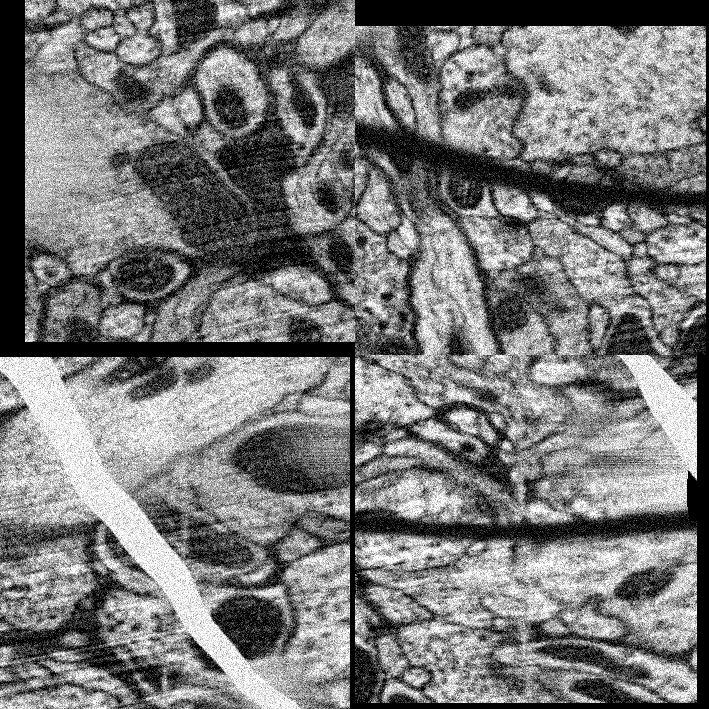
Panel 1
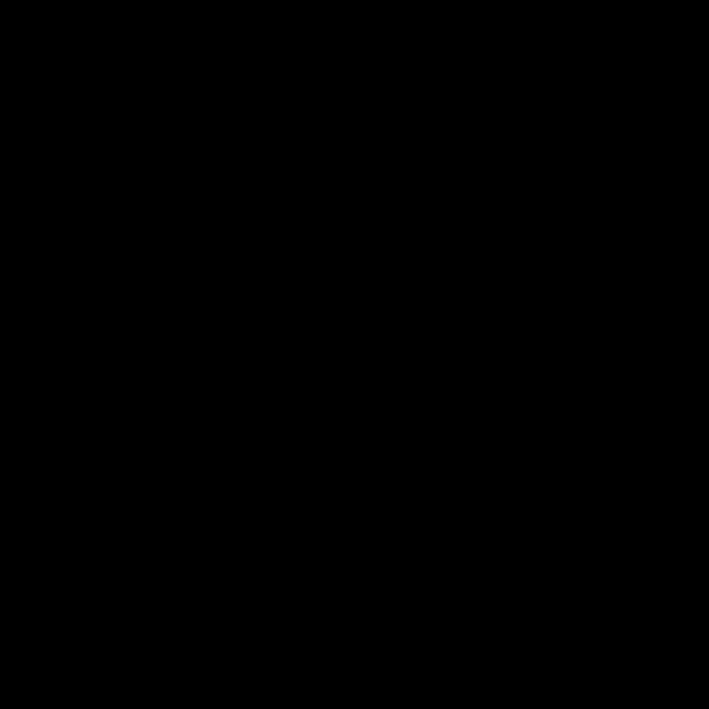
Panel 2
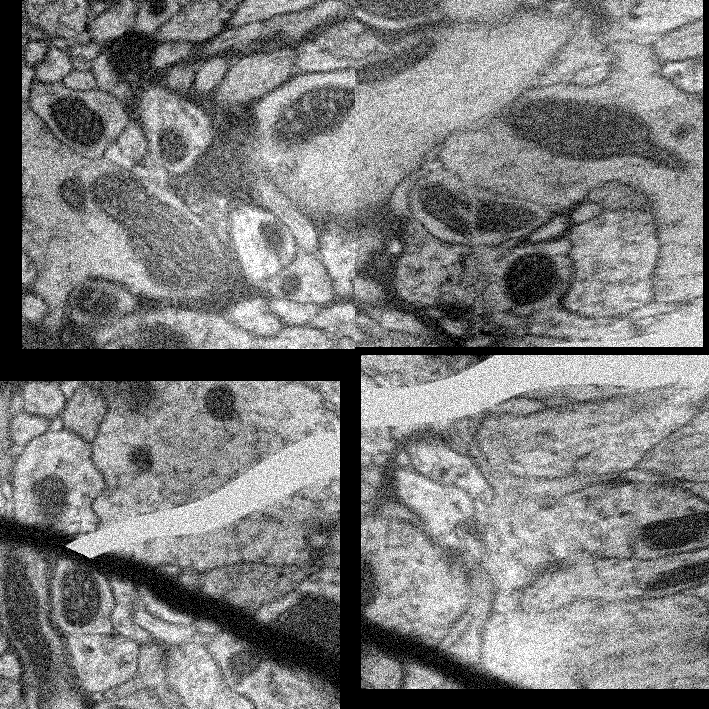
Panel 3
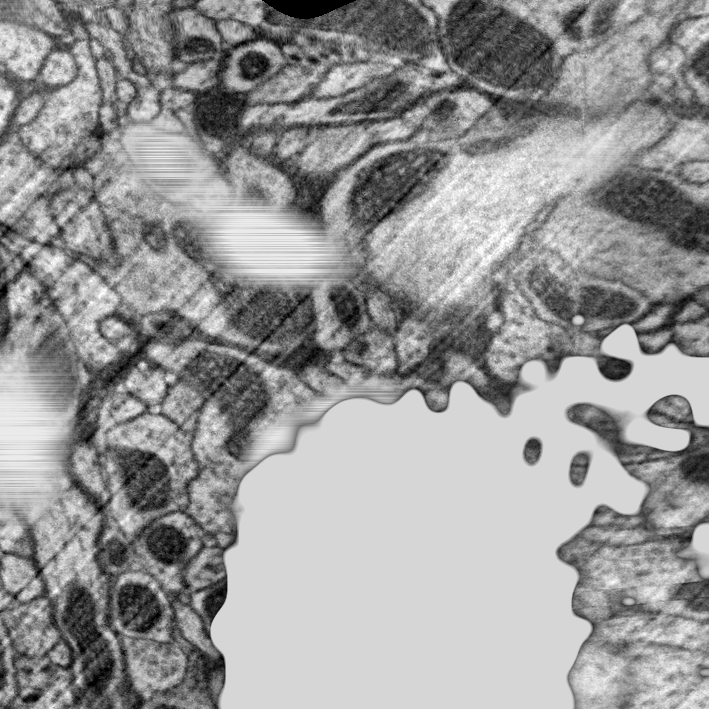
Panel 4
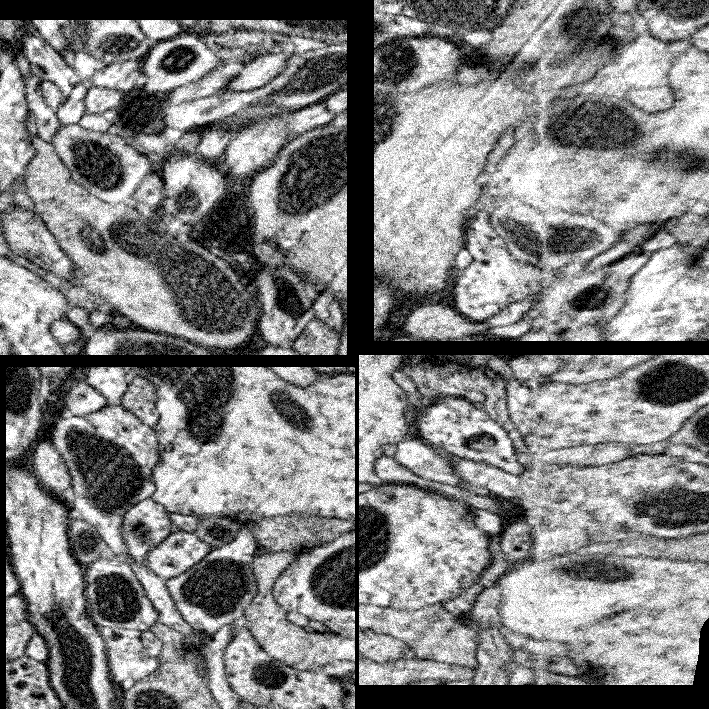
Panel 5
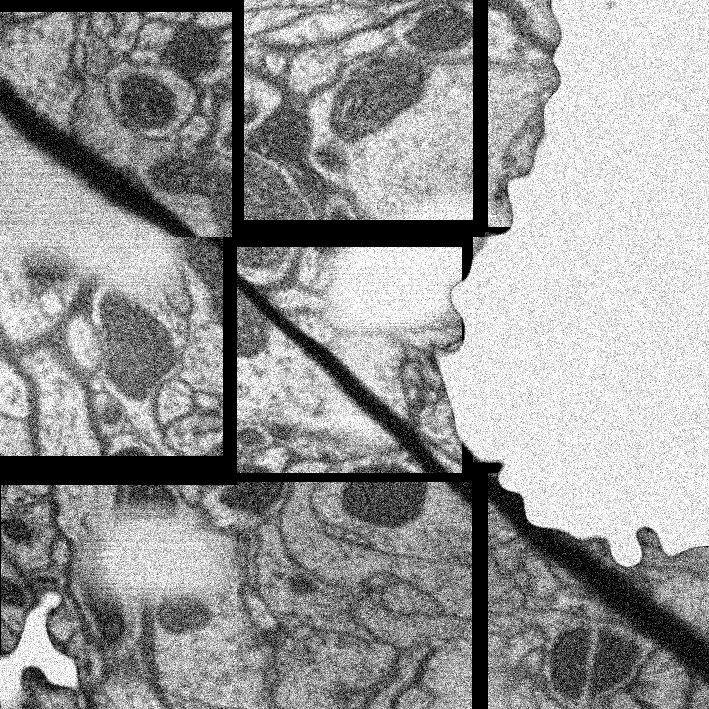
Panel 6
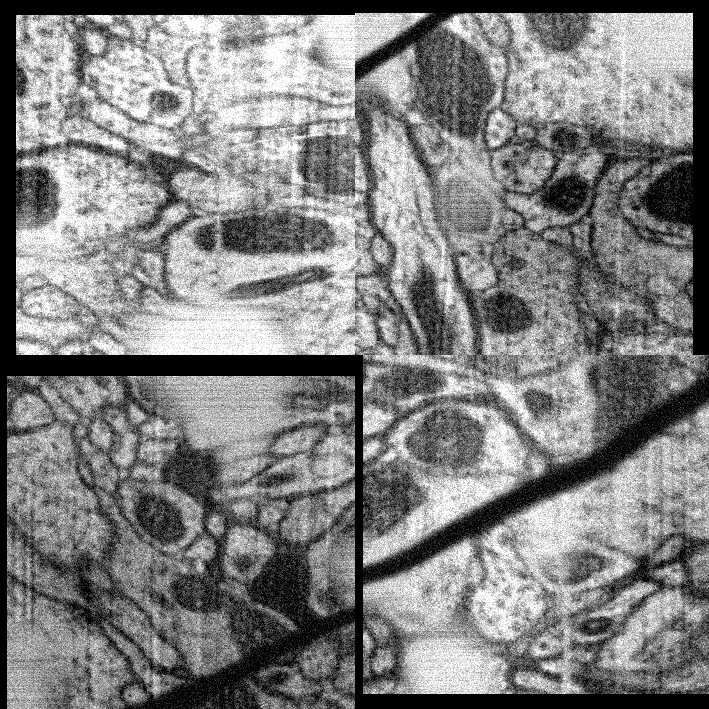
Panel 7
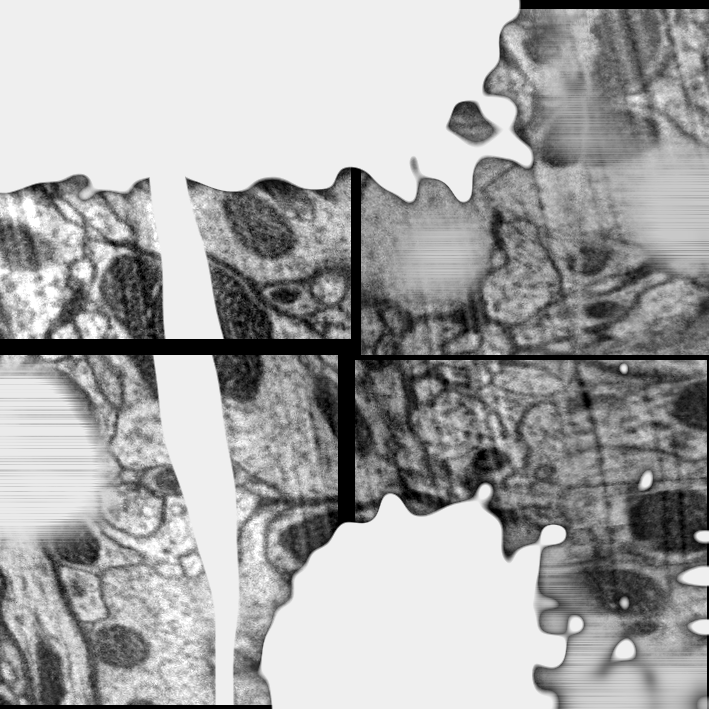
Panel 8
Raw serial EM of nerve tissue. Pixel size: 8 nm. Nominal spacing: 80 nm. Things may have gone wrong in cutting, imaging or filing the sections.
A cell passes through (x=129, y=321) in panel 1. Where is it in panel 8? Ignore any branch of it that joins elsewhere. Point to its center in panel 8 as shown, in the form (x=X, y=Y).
(x=93, y=326)

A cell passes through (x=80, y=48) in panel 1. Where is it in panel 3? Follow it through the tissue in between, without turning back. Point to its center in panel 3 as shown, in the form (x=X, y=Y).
(x=88, y=121)

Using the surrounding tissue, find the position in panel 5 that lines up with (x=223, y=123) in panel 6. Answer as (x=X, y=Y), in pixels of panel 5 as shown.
(x=170, y=191)

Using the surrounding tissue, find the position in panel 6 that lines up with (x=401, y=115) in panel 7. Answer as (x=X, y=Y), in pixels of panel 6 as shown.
(x=76, y=384)

